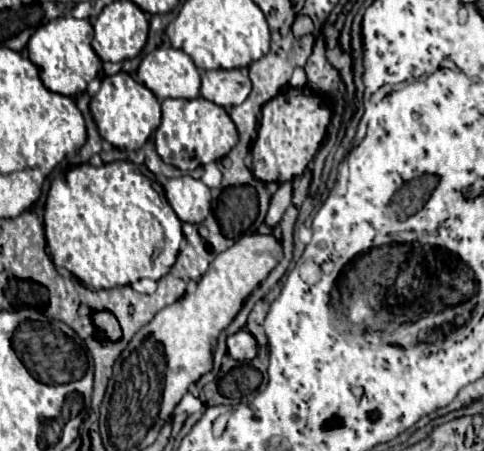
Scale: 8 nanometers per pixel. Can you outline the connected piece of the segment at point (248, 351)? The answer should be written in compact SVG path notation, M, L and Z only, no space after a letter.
M239 331L227 337L228 354L235 360L248 362L257 356L258 345L249 331Z

